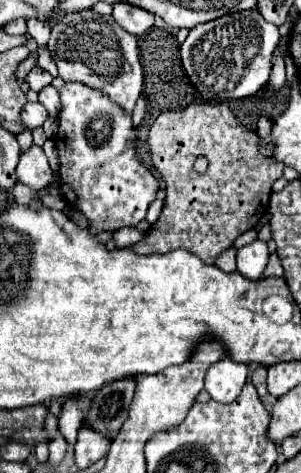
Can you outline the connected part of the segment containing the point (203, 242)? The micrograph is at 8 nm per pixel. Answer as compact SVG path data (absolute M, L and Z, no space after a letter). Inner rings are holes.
M224 103L188 105L184 109L160 113L158 119L150 127L148 147L152 155L152 165L156 167L156 171L162 175L166 183L164 187L166 199L164 199L164 207L160 211L158 221L148 229L142 241L132 245L132 251L138 255L164 253L164 251L174 251L182 247L198 255L204 263L214 263L222 251L234 245L238 235L252 229L264 217L268 209L270 193L272 193L272 183L282 177L282 169L284 169L280 161L266 159L256 151L256 133L240 125L238 119L228 109L228 105ZM200 155L212 159L204 175L196 173L192 167L196 157Z

